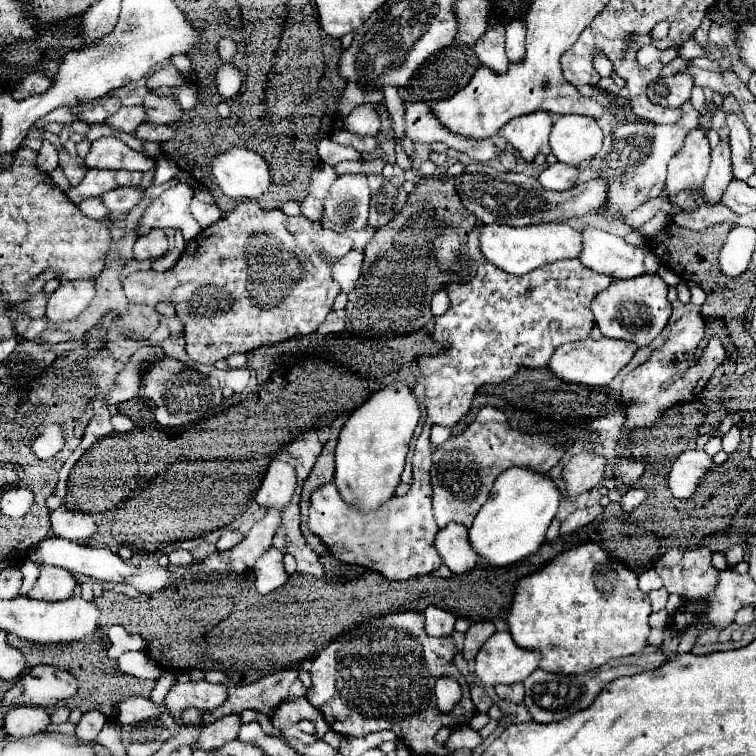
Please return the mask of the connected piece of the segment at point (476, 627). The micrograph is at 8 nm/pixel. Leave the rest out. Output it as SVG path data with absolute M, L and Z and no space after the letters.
M476 622L470 626L470 630L466 632L466 640L464 640L464 650L462 650L462 656L466 662L474 660L476 652L480 650L480 646L496 632L494 624L492 622Z

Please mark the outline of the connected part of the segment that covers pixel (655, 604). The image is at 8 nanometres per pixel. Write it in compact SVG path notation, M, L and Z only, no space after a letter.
M664 588L654 590L654 592L650 592L650 600L652 600L652 612L658 612L658 610L662 610L666 606L668 592Z

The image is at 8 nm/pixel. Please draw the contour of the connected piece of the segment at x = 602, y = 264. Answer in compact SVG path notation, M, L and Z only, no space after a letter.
M584 228L584 252L580 262L600 274L608 274L614 280L628 280L646 274L644 256L648 248L636 248L624 242L622 236L610 234L606 230Z

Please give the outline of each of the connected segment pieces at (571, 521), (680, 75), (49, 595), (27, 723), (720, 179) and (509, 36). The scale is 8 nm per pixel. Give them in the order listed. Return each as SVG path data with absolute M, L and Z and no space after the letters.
M602 506L576 510L576 512L572 512L572 514L562 522L560 532L562 532L562 534L570 534L570 532L574 532L574 530L578 530L578 528L582 528L582 526L590 524L590 522L592 522L600 512L602 512Z
M676 72L672 76L662 76L658 82L648 86L648 98L654 104L666 108L680 108L686 100L690 100L692 76L688 72Z
M40 566L40 574L36 584L32 586L32 590L28 592L28 598L36 598L36 600L64 600L68 596L72 596L76 586L76 580L72 578L72 574L64 568L52 568L52 566Z
M22 706L22 708L12 708L6 716L4 716L4 730L10 736L22 738L22 736L32 736L36 732L44 732L50 724L34 724L32 718L32 708L30 706Z
M720 140L720 144L712 148L712 162L704 178L704 192L708 194L708 204L720 202L720 196L730 180L732 180L730 146L728 140Z
M512 20L506 24L506 54L510 62L524 58L526 42L526 24L522 20Z

